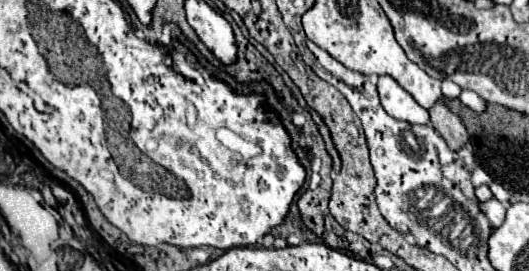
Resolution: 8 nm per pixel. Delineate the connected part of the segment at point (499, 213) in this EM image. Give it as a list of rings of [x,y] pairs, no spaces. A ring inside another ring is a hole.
[[[489,199],[489,201],[481,203],[479,209],[489,219],[489,223],[495,225],[495,227],[499,227],[503,223],[503,219],[505,219],[505,207],[497,199]]]

